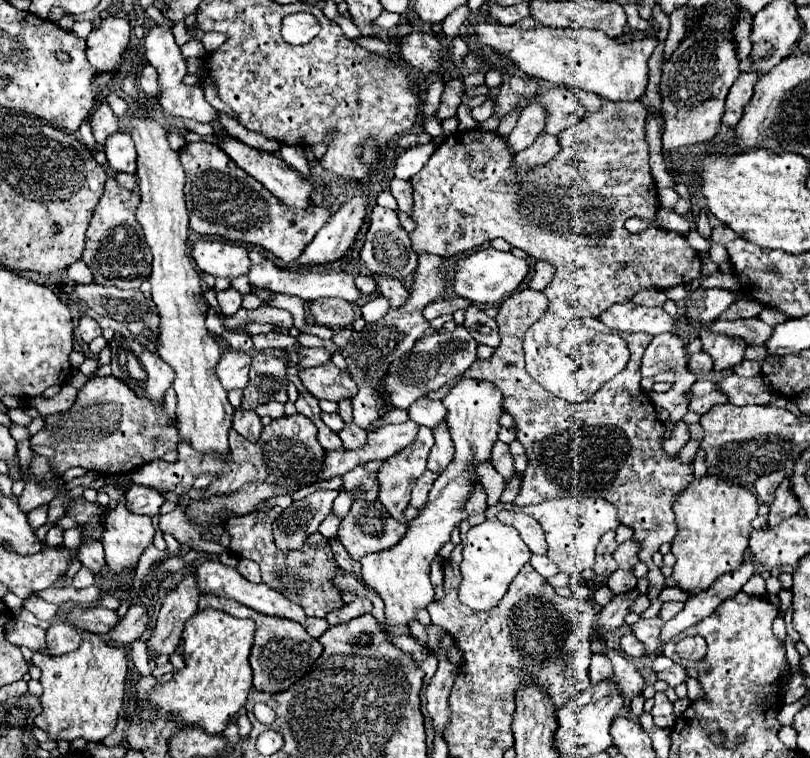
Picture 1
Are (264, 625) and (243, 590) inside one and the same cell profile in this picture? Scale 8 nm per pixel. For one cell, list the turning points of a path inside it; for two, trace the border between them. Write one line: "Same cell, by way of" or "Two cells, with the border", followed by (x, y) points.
Two cells, with the border (202, 593), (236, 600), (263, 614), (294, 620), (305, 628), (309, 636), (318, 639)

